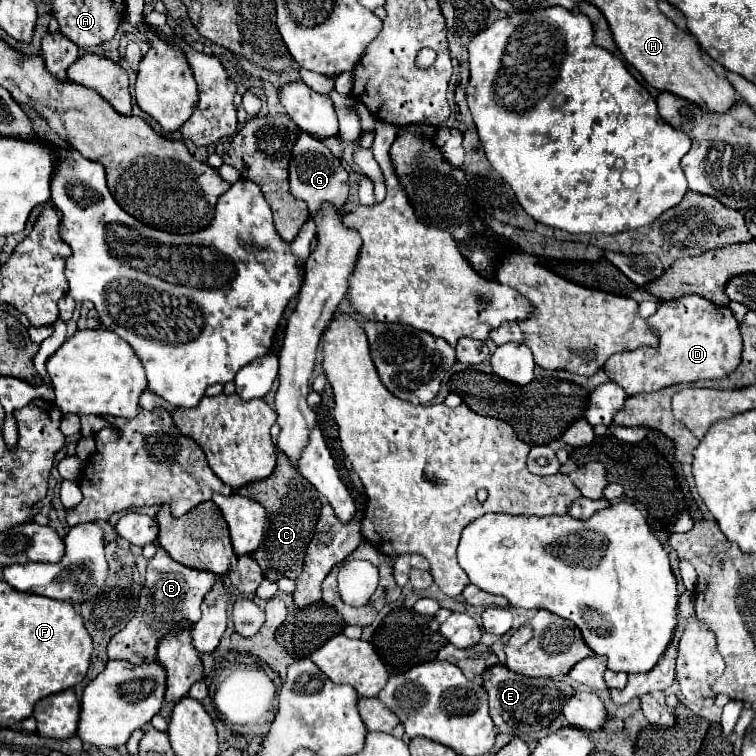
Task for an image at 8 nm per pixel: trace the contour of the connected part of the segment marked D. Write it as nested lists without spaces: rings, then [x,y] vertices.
[[[688,294],[688,296],[660,302],[656,314],[652,314],[648,318],[648,324],[652,326],[654,334],[658,336],[656,348],[640,346],[636,350],[628,350],[628,352],[616,352],[604,364],[608,378],[612,382],[620,384],[628,396],[634,396],[640,392],[656,392],[656,390],[662,390],[662,388],[668,388],[674,384],[688,384],[688,382],[696,382],[696,380],[722,378],[730,372],[734,372],[734,368],[738,368],[738,364],[740,364],[742,336],[738,330],[738,322],[736,322],[734,314],[728,310],[728,306],[716,306],[706,298]]]

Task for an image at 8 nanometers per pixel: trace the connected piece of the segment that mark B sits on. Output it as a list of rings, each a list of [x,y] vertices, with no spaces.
[[[158,546],[152,560],[148,560],[146,570],[146,582],[140,592],[138,610],[136,616],[128,622],[124,630],[120,630],[108,646],[108,658],[122,658],[128,662],[150,662],[156,660],[156,646],[158,638],[166,634],[166,630],[172,630],[178,626],[182,618],[190,620],[192,624],[200,618],[200,604],[202,598],[210,592],[210,586],[214,584],[214,574],[206,570],[188,568],[176,560],[172,560],[164,548]]]

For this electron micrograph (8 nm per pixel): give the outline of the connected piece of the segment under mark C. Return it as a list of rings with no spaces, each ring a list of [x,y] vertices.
[[[276,450],[276,454],[278,454],[278,464],[268,478],[256,480],[256,482],[250,482],[238,488],[240,494],[248,494],[250,498],[258,500],[266,508],[268,522],[266,522],[264,540],[258,552],[252,554],[252,558],[262,568],[264,576],[274,582],[280,578],[296,580],[300,576],[304,554],[314,536],[314,526],[316,526],[320,508],[322,508],[316,488],[294,466],[290,466],[290,460],[286,454],[282,454],[280,450]]]

